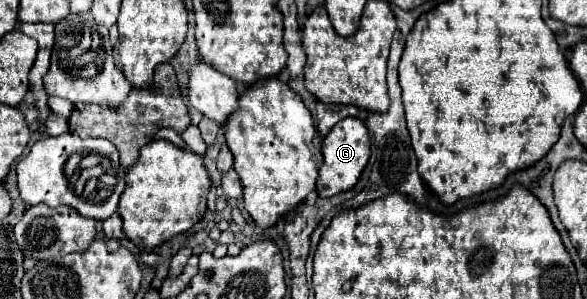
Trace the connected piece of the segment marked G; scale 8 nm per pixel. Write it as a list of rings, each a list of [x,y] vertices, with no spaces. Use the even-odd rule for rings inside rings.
[[[345,118],[337,122],[337,126],[333,126],[333,130],[323,140],[323,164],[319,168],[319,178],[317,178],[317,192],[321,198],[331,198],[339,192],[347,192],[357,184],[371,156],[369,146],[371,146],[369,130],[359,118]]]

